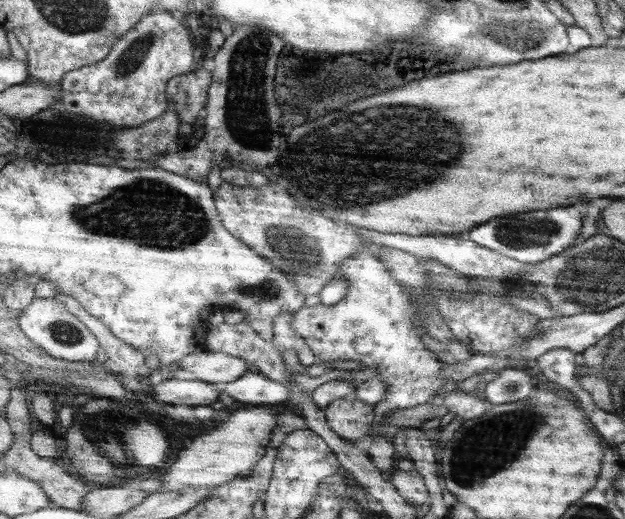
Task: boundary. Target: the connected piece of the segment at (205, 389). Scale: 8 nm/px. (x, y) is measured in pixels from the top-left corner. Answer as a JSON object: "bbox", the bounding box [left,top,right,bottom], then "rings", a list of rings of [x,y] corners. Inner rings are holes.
{"bbox":[152,380,221,407],"rings":[[[166,380],[152,387],[152,395],[158,404],[210,407],[220,401],[221,387],[202,380]]]}

